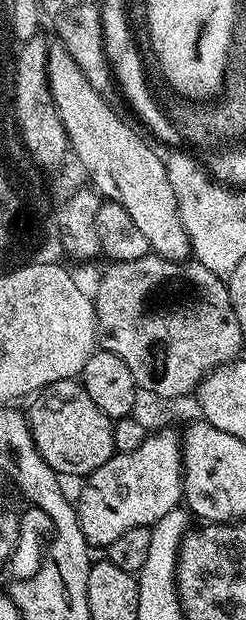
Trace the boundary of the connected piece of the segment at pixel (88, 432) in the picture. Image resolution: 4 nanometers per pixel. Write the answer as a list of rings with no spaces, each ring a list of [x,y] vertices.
[[[78,380],[58,381],[47,385],[34,394],[31,403],[31,410],[26,410],[25,416],[27,425],[31,428],[33,443],[41,455],[41,459],[45,463],[49,463],[49,467],[55,473],[64,478],[85,479],[90,473],[97,471],[97,467],[101,467],[101,463],[105,463],[110,457],[115,456],[112,418],[107,417],[105,411],[101,411],[101,407],[97,407],[97,403],[93,403],[93,399],[89,399],[89,391],[85,391],[85,387]]]

